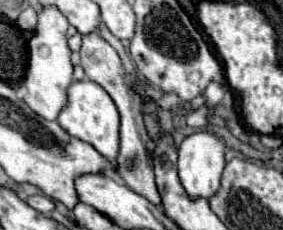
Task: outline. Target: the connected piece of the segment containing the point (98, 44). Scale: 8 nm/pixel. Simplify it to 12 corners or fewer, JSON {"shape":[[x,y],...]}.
{"shape":[[98,35],[82,37],[86,77],[120,111],[118,175],[160,203],[154,139],[146,135],[142,99],[118,53]]}

